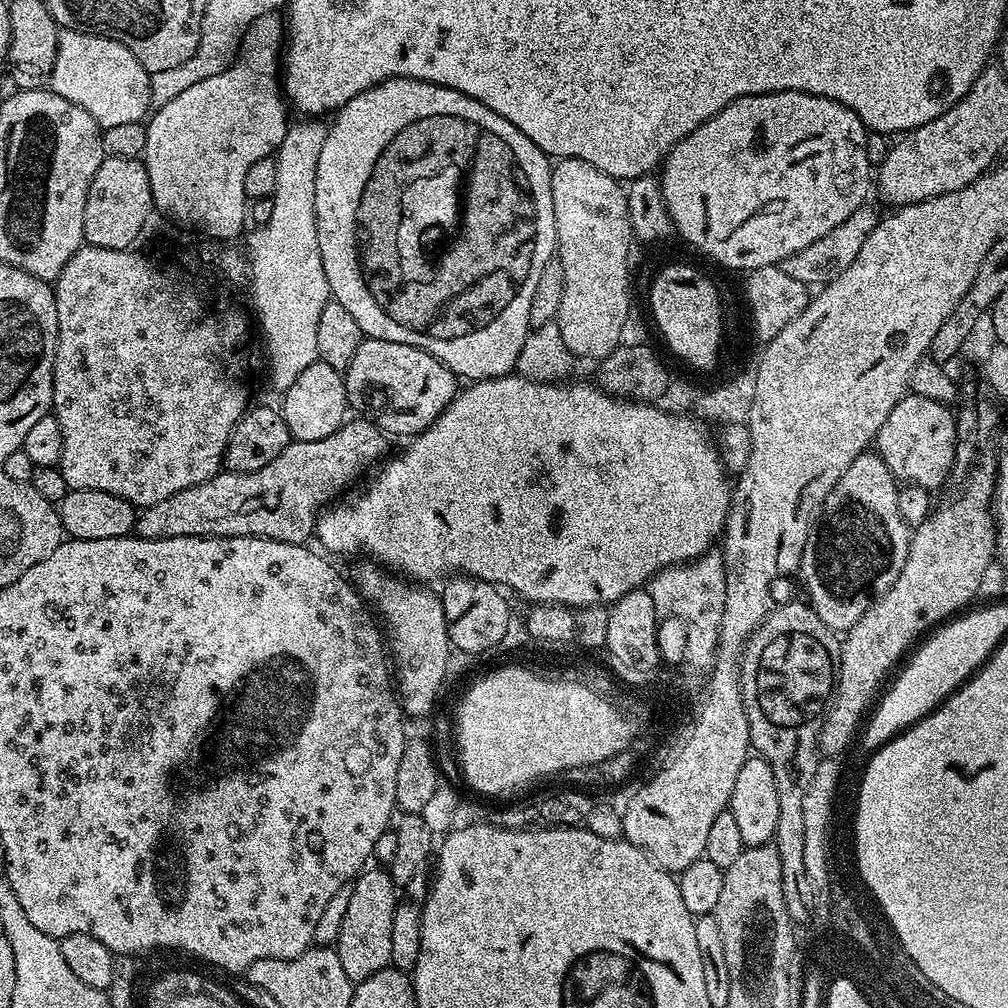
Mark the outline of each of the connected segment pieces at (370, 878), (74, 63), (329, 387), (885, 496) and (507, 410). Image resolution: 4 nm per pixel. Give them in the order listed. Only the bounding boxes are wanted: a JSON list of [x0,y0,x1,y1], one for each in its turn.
[[334,867,398,982],[50,28,153,129],[280,360,349,442],[799,450,910,634],[314,374,732,610]]

